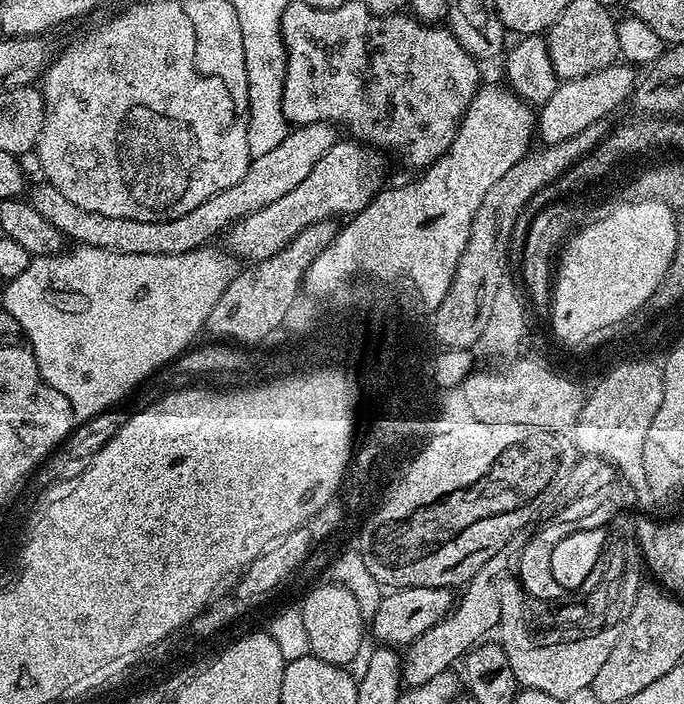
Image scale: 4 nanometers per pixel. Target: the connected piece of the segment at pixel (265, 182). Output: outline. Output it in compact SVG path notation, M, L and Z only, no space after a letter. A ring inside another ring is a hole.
M301 124L293 127L282 143L274 146L274 150L261 156L251 157L242 182L234 182L226 190L214 194L214 198L206 198L202 206L194 206L190 214L182 214L182 218L163 220L162 222L134 222L134 218L106 218L106 214L94 214L90 210L82 210L82 206L74 206L74 202L64 200L64 224L59 225L60 232L69 241L85 248L110 250L120 254L154 254L169 256L193 252L195 248L203 248L209 243L211 236L216 236L236 223L242 216L248 216L254 210L262 210L262 206L270 206L270 202L282 198L282 194L290 194L316 163L337 143L337 129L331 124Z

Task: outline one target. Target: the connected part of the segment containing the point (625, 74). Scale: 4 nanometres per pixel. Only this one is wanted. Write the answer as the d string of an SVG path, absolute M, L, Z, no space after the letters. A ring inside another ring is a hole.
M615 64L596 71L594 75L563 81L557 85L554 94L541 105L537 115L537 135L545 145L559 143L582 132L592 122L609 117L618 106L622 105L635 91L637 76L626 64Z

